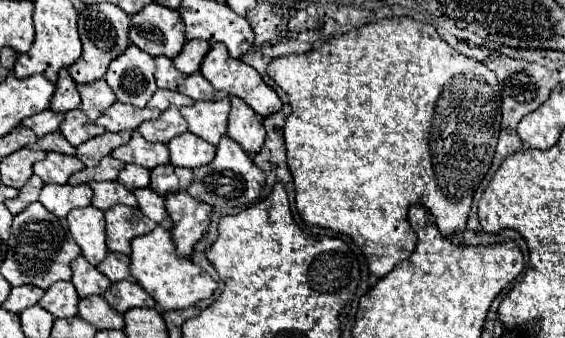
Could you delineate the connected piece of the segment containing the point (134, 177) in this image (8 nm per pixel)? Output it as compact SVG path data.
M125 165L125 169L119 173L119 183L125 185L129 191L139 187L149 187L149 175L151 171L141 165Z

